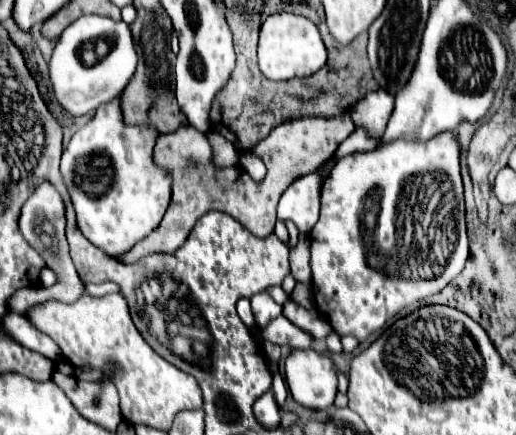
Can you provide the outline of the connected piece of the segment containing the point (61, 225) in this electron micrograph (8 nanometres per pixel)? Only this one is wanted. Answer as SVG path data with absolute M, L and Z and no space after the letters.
M43 181L41 185L37 185L33 195L25 201L23 211L21 211L21 219L19 219L19 229L21 229L23 237L25 237L25 241L33 249L37 249L41 253L47 267L53 269L59 275L57 285L47 287L47 289L39 289L37 301L51 301L51 299L57 299L61 303L77 301L85 293L85 287L83 287L79 275L75 271L75 265L73 265L71 257L69 257L69 245L67 245L67 239L65 239L65 207L63 207L63 199L61 199L59 191L51 183Z

